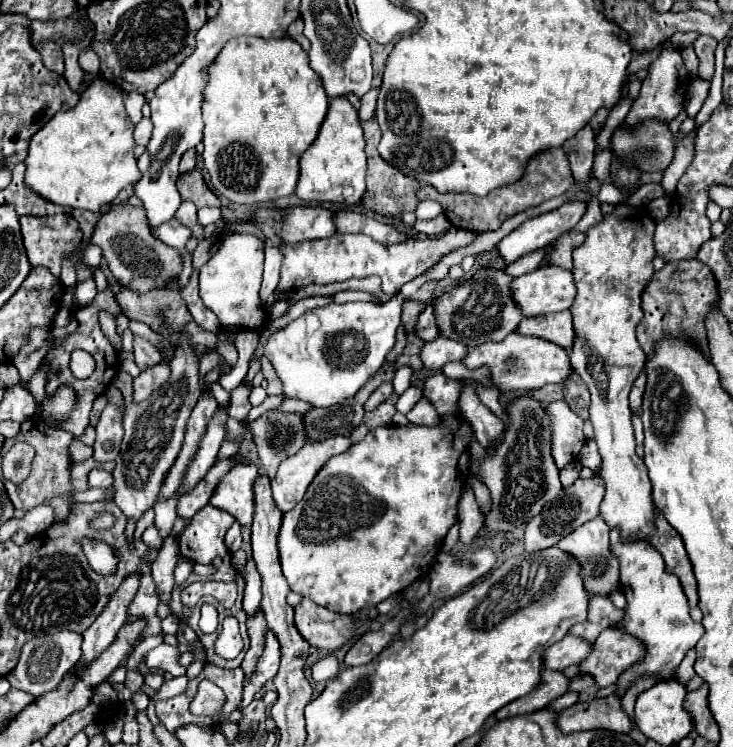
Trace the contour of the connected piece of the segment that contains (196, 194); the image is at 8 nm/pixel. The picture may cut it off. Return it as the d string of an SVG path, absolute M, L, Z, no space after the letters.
M198 171L183 173L176 183L184 201L192 201L198 209L200 207L220 207L218 197L204 185L204 179Z

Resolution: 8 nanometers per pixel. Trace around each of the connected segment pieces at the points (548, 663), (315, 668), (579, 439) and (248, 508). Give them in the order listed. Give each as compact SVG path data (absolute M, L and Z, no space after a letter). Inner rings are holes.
M568 635L544 651L544 667L554 671L564 671L566 667L584 661L584 657L588 657L590 651L592 651L590 641L584 641L582 637L576 635Z
M329 655L312 666L312 678L316 682L327 682L338 675L340 666L334 655Z
M554 401L548 405L548 415L552 419L552 457L558 469L564 469L566 463L572 463L586 437L582 433L582 419L570 409L566 401Z
M254 463L236 465L216 487L210 505L230 511L240 525L252 525L254 513L254 481L256 481L258 467Z

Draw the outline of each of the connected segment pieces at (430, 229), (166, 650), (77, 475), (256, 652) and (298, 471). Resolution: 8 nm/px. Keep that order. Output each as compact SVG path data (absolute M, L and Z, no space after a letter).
M438 215L432 221L416 221L416 225L414 225L414 229L418 233L426 233L426 235L442 235L450 227L452 227L452 223L444 215Z
M162 643L156 649L152 649L150 653L146 653L144 663L148 669L156 669L156 671L162 669L162 671L172 671L176 675L184 675L184 669L178 663L178 655L180 655L180 651L176 647Z
M93 458L84 460L79 463L73 463L71 465L71 479L72 484L74 485L75 492L83 492L90 488L88 485L88 473L96 467L96 462L93 461Z
M258 609L254 615L248 617L248 635L250 635L250 649L246 651L246 657L242 661L242 669L246 677L254 671L254 665L264 649L264 637L268 633L268 625L264 621L264 611Z
M330 437L328 441L308 441L296 455L282 461L278 467L278 473L272 481L272 495L274 495L278 509L282 509L282 511L292 509L304 497L308 485L314 481L316 473L326 465L326 461L338 453L344 453L350 445L352 445L350 437Z

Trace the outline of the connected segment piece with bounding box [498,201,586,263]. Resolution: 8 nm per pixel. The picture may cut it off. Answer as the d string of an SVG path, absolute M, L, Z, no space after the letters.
M568 201L562 207L542 213L534 219L528 219L520 227L516 227L510 235L506 235L498 243L498 251L506 263L512 263L528 251L550 245L564 231L572 229L582 219L584 213L586 201Z

